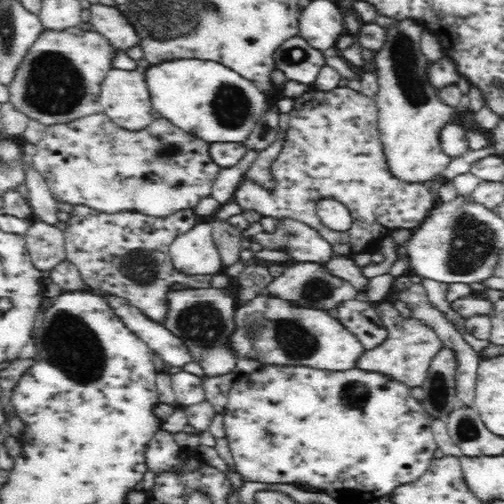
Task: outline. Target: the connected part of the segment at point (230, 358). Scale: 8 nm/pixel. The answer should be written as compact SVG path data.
M219 287L197 288L197 289L182 289L168 293L169 309L168 318L165 322L165 327L168 328L176 337L182 339L182 342L187 346L188 353L192 357L192 361L198 362L205 372L204 376L220 376L235 371L235 368L240 360L237 348L233 346L234 334L236 334L237 324L235 323L236 298L231 298L226 295L224 290Z

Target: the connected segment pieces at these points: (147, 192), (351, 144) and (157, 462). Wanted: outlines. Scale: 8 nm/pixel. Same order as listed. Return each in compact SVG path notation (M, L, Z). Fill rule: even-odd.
M105 113L94 114L94 116L78 118L78 120L68 124L48 127L42 137L42 140L38 142L38 144L35 144L35 146L37 150L35 155L28 159L42 173L42 176L46 178L46 183L48 183L49 190L56 202L64 202L64 204L72 204L73 206L84 205L88 206L88 208L106 214L129 211L147 214L152 217L164 218L183 210L194 211L194 208L198 206L198 202L200 202L200 200L204 200L204 198L212 196L214 182L216 182L216 178L221 169L221 166L214 162L214 159L210 154L210 144L208 144L208 142L198 138L192 133L184 132L184 130L173 126L168 121L165 121L164 118L155 120L152 122L152 125L142 129L140 132L133 133L120 128L120 126L117 126L114 122L111 122L111 119Z
M334 88L330 92L302 94L300 98L294 100L286 142L280 151L280 156L272 162L270 174L274 185L268 189L246 181L240 186L234 201L242 209L255 210L262 216L272 216L275 219L292 218L305 222L319 230L337 254L348 258L369 249L373 242L379 242L393 230L416 229L426 220L438 200L425 186L402 186L390 176L386 157L382 152L380 136L376 130L376 116L378 116L378 106L374 98L368 98L350 88ZM324 199L334 199L350 210L353 220L350 230L336 232L322 225L317 215L317 206Z
M159 429L158 434L149 442L146 455L149 470L154 473L170 470L176 466L176 456L182 448L176 445L174 435L164 429Z

